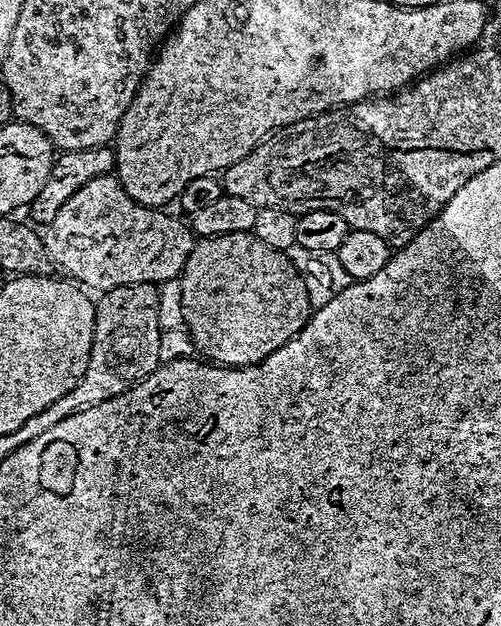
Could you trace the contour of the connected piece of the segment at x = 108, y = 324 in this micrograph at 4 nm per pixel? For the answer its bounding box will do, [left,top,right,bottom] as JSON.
[16,282,162,444]

